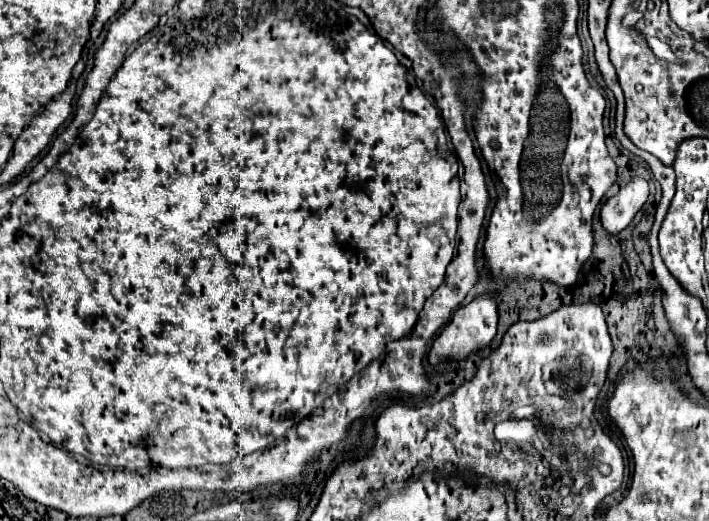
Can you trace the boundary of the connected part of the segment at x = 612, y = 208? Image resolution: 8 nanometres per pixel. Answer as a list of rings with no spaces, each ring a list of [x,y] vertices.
[[[632,177],[618,195],[610,197],[600,209],[600,221],[610,235],[618,235],[626,229],[634,215],[642,209],[648,199],[648,183],[642,177]]]

